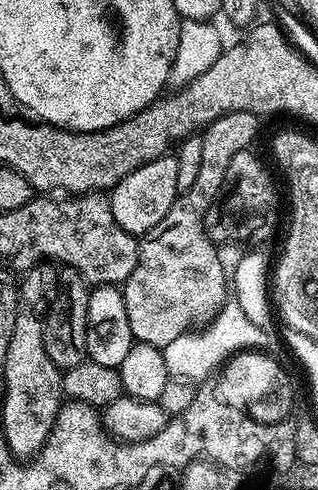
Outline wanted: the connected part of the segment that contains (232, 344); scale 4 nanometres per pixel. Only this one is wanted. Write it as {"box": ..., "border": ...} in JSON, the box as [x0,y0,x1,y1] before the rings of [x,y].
{"box":[163,298,267,381],"border":[[[233,298],[226,299],[217,309],[216,315],[201,327],[205,326],[206,328],[201,328],[198,332],[188,330],[179,334],[175,342],[171,342],[163,349],[167,370],[175,370],[175,378],[180,378],[183,370],[183,374],[187,374],[187,381],[204,381],[214,375],[236,352],[260,349],[267,335],[266,329],[260,328]]]}

